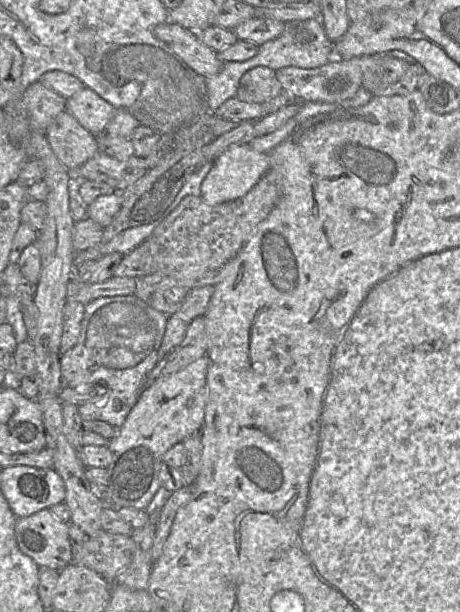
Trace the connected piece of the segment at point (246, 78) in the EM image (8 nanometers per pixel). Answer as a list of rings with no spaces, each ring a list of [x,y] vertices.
[[[257,66],[242,75],[236,97],[251,103],[263,103],[277,96],[282,90],[275,70]]]

